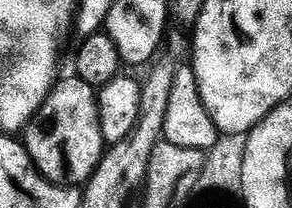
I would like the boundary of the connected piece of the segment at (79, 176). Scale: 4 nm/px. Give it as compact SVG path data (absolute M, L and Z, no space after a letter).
M78 75L58 82L43 104L42 116L47 116L43 129L26 142L35 168L55 185L66 183L79 187L91 180L105 152L105 142L99 122L99 98L96 86L85 83Z

